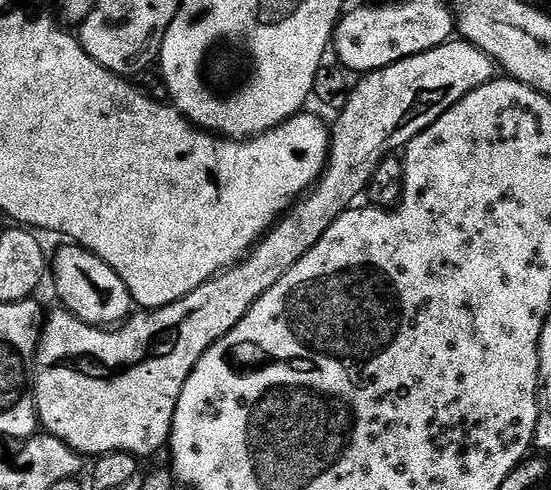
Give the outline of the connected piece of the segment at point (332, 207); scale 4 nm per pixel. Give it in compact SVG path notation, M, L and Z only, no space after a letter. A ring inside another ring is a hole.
M452 40L446 42L443 46L433 48L429 52L421 52L417 56L409 56L405 60L397 60L397 64L389 64L380 70L372 70L370 74L364 74L351 87L351 95L349 96L349 104L345 104L345 108L338 111L334 115L335 126L330 127L331 151L327 153L327 165L323 168L323 175L315 183L314 187L307 191L302 198L296 201L295 205L288 209L287 213L255 243L252 251L247 257L243 258L235 265L222 270L220 274L208 280L205 284L201 284L201 288L197 288L193 292L189 292L189 296L185 296L181 300L177 300L173 304L163 306L160 310L144 309L142 312L132 313L126 322L114 327L104 328L101 326L90 326L81 320L77 320L77 316L73 316L62 308L56 308L55 311L46 315L45 321L41 327L39 336L39 347L35 353L35 368L33 371L33 389L35 392L35 407L39 413L40 427L46 433L57 436L57 440L61 440L65 444L69 444L69 448L73 448L80 456L100 456L111 453L125 452L131 454L138 460L144 460L155 454L159 449L166 447L171 441L171 425L175 419L175 409L177 408L177 400L181 396L181 392L185 388L185 380L189 380L189 376L193 372L195 365L201 360L201 356L205 356L205 352L213 344L217 344L217 340L221 340L233 328L237 328L237 324L249 312L249 308L253 308L253 304L257 304L257 300L261 300L261 296L265 296L265 292L269 292L269 288L273 288L273 284L277 284L277 280L281 280L281 276L285 276L285 272L289 272L289 268L293 268L293 264L297 264L297 260L301 260L301 256L305 256L305 252L309 252L313 248L313 244L317 244L317 240L321 240L321 236L325 236L325 232L329 232L329 228L336 220L349 209L356 205L358 198L364 197L369 180L373 176L375 169L381 164L381 160L388 156L394 155L396 152L402 151L411 143L421 132L425 132L425 128L429 128L435 123L441 115L449 112L449 108L453 108L453 104L457 104L469 92L473 92L477 88L481 88L487 82L492 81L496 77L497 67L492 62L491 57L485 52L481 52L473 44L462 40Z

